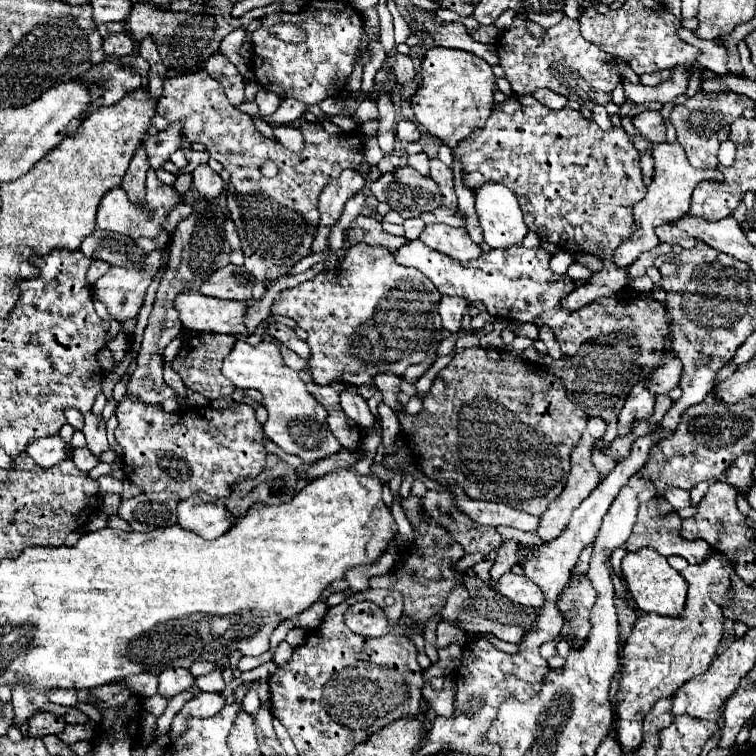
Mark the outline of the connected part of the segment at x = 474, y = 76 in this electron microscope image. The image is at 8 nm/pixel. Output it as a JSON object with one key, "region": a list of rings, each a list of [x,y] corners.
{"region":[[[434,46],[426,50],[420,66],[420,84],[410,98],[416,122],[432,136],[454,148],[460,140],[468,138],[472,130],[482,128],[494,108],[492,92],[496,90],[496,76],[486,60],[454,48]]]}

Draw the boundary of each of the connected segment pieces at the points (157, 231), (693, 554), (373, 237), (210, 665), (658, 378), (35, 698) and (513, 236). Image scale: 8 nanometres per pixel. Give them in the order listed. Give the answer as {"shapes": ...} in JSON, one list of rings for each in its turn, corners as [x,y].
{"shapes":[[[[150,168],[148,178],[146,178],[146,198],[142,202],[130,202],[128,194],[120,186],[112,188],[108,194],[104,194],[104,198],[98,206],[96,224],[98,224],[98,228],[112,230],[118,234],[128,234],[132,238],[140,238],[140,236],[156,238],[164,232],[164,222],[166,222],[168,214],[172,212],[172,208],[182,202],[184,202],[184,198],[172,186],[164,186],[162,182],[158,182],[156,172]]],[[[652,498],[648,502],[644,502],[640,508],[638,508],[638,520],[636,520],[636,526],[626,542],[626,550],[628,552],[636,552],[644,546],[652,546],[656,548],[662,556],[672,556],[672,554],[678,554],[678,556],[684,556],[690,564],[698,564],[702,562],[702,558],[706,558],[706,550],[708,550],[708,544],[704,540],[686,540],[682,538],[682,518],[678,516],[676,508],[670,506],[670,502],[666,498]]],[[[358,216],[352,226],[346,230],[350,236],[350,244],[358,244],[360,242],[360,230],[362,230],[362,242],[370,244],[370,246],[384,246],[388,250],[398,250],[400,246],[408,244],[406,236],[392,236],[388,234],[382,224],[372,218],[372,216]]],[[[196,662],[196,664],[190,666],[190,674],[192,674],[194,678],[198,678],[198,676],[202,676],[202,674],[208,674],[210,670],[214,670],[214,668],[218,668],[218,666],[220,666],[218,662]]],[[[674,356],[670,362],[666,362],[664,368],[654,372],[654,378],[650,378],[650,390],[656,390],[656,394],[668,394],[670,390],[678,388],[680,376],[682,376],[682,362]]],[[[14,690],[12,694],[12,706],[14,706],[14,726],[22,726],[28,722],[28,718],[38,712],[44,706],[44,696],[34,694],[34,690]]],[[[488,182],[476,192],[476,210],[484,230],[484,242],[490,248],[508,248],[522,244],[528,228],[514,192],[506,186]]]]}

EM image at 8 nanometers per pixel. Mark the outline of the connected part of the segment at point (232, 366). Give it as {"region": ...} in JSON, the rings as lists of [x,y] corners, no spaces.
{"region":[[[238,340],[234,344],[232,352],[224,358],[222,374],[236,388],[242,388],[242,390],[256,388],[258,392],[262,392],[262,396],[264,396],[262,404],[268,410],[268,422],[264,424],[264,434],[274,444],[278,444],[284,452],[300,456],[304,462],[312,464],[324,456],[336,454],[342,448],[340,442],[334,438],[332,430],[328,428],[326,408],[322,404],[318,404],[314,400],[314,396],[310,396],[306,384],[298,378],[298,372],[290,370],[282,362],[276,342],[274,344],[260,342],[256,346],[250,346],[244,340]]]}

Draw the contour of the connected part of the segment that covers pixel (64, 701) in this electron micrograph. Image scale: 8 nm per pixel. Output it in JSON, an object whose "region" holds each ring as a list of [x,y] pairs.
{"region":[[[52,690],[50,694],[46,694],[50,702],[54,704],[62,704],[62,706],[76,706],[78,704],[78,694],[76,690]]]}

